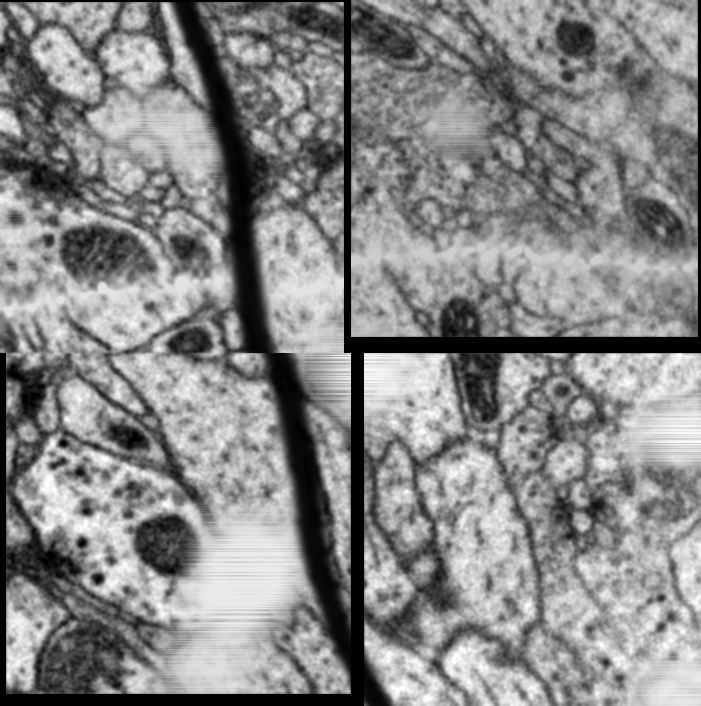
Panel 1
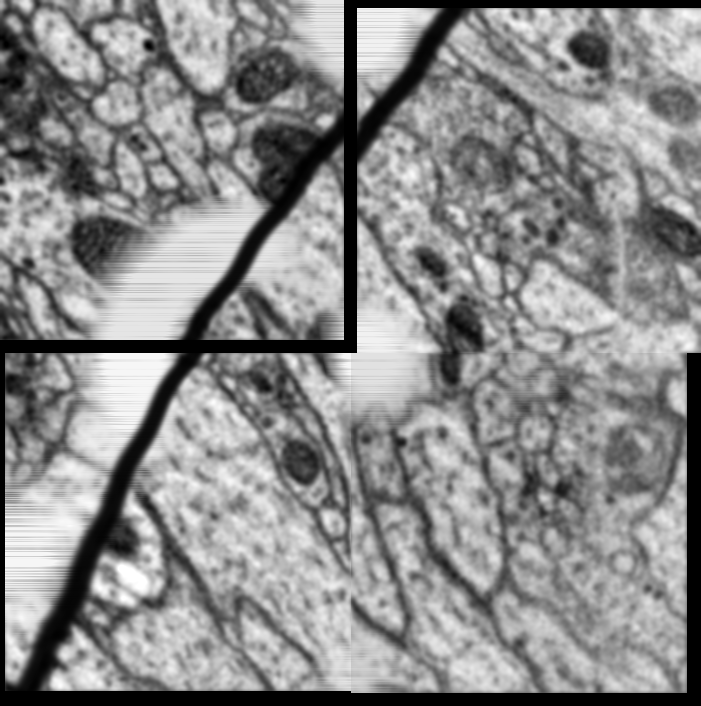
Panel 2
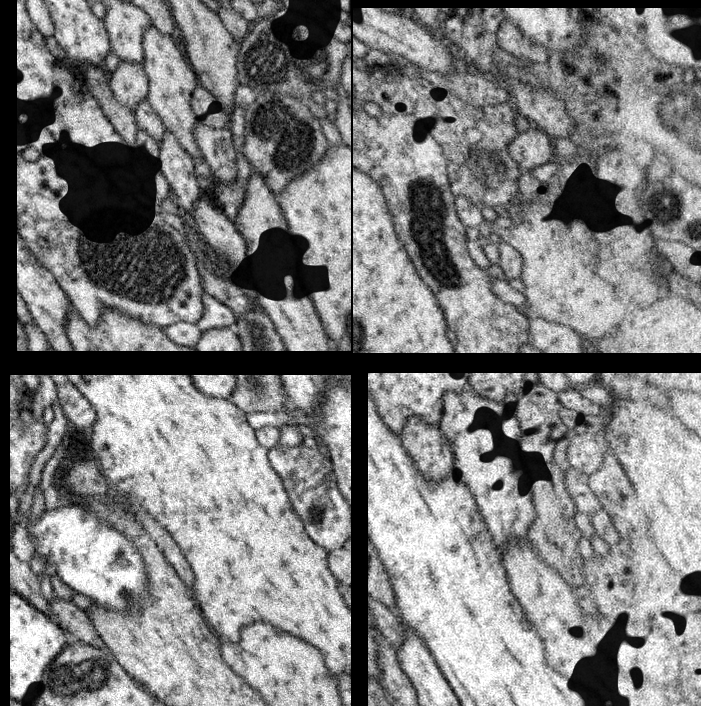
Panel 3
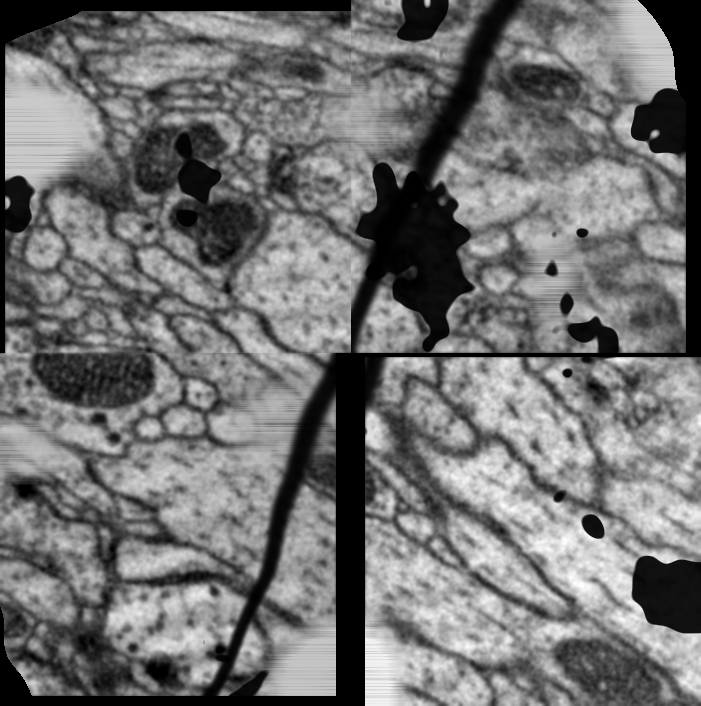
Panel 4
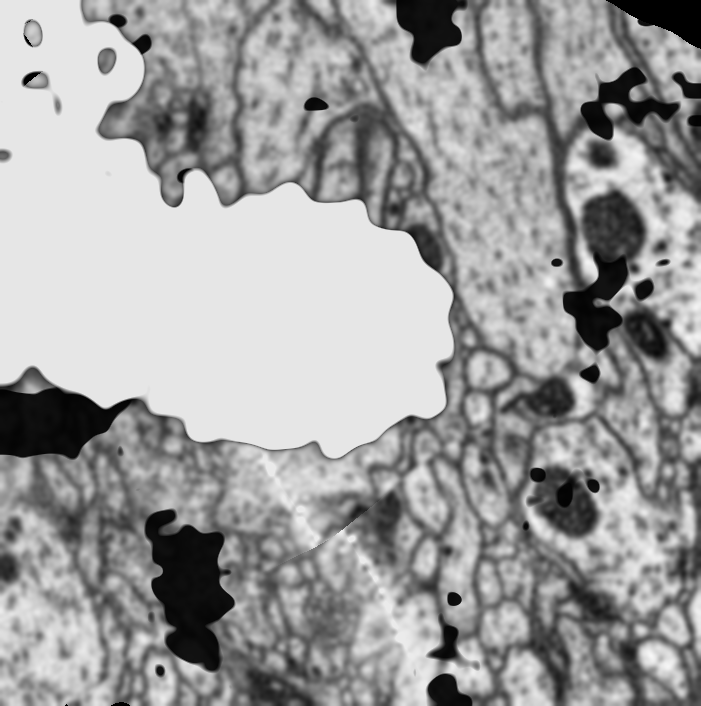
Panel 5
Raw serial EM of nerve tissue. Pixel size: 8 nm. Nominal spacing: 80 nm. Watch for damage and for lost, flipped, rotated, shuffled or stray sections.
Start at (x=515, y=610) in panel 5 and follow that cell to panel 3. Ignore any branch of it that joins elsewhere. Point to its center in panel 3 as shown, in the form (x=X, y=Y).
(x=128, y=85)

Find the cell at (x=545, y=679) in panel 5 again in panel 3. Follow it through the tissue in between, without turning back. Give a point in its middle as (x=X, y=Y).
(x=77, y=32)

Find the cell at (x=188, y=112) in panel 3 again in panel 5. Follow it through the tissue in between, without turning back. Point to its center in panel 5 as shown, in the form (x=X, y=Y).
(x=462, y=546)

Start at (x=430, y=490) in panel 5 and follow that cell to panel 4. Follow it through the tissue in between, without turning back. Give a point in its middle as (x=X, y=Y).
(x=174, y=276)

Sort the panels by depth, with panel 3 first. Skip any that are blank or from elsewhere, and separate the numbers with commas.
3, 4, 2, 1, 5

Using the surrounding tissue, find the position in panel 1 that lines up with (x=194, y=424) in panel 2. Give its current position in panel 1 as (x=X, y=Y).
(x=253, y=427)

